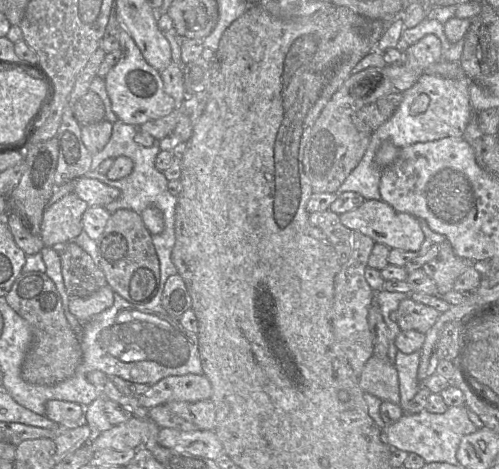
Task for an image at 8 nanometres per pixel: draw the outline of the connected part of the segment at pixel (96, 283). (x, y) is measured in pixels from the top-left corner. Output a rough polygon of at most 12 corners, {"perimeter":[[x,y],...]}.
{"perimeter":[[75,242],[57,249],[69,298],[107,286],[103,271]]}

